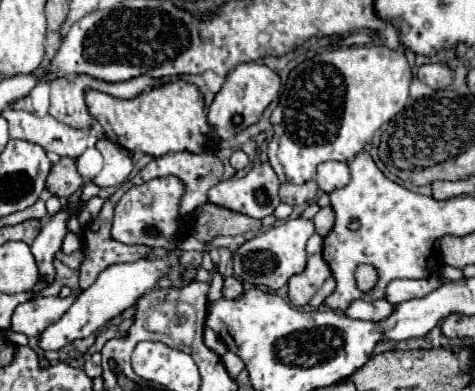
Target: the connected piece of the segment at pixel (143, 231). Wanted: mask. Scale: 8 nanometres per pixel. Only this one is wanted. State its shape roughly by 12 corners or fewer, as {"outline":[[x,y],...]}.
{"outline":[[177,177],[129,189],[115,207],[121,243],[175,247]]}

